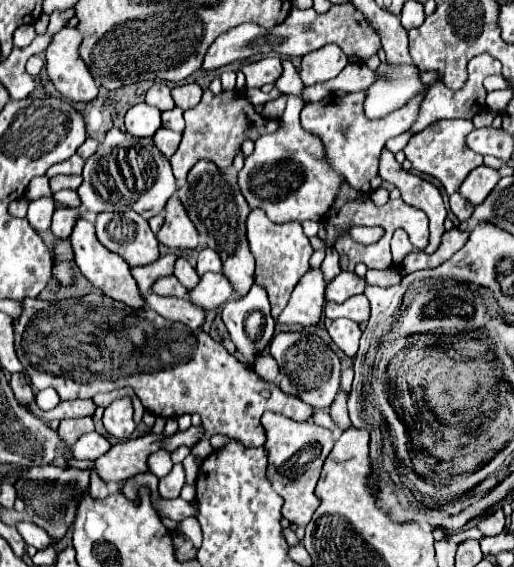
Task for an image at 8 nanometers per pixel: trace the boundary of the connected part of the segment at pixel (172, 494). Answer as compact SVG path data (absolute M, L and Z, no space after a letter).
M175 463L173 471L159 480L158 492L160 497L174 499L180 496L182 487L185 484L185 471L183 463Z

